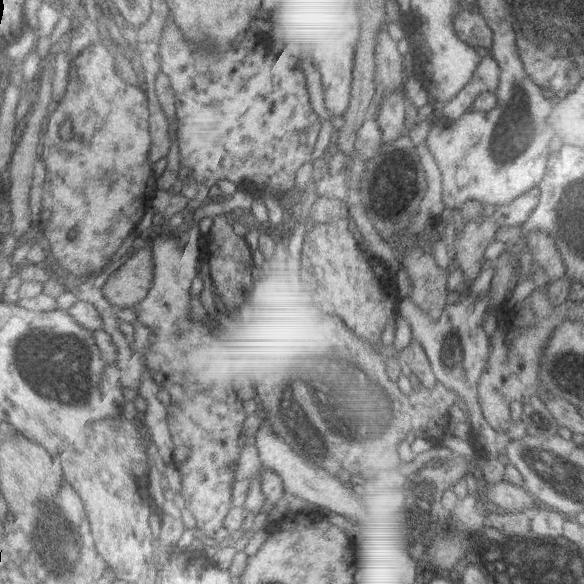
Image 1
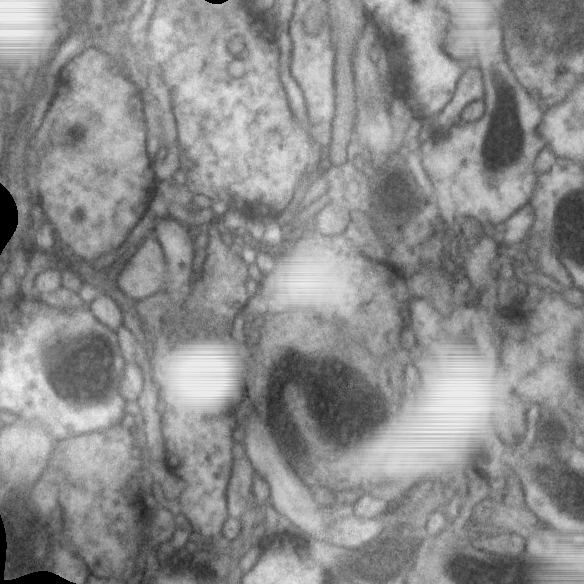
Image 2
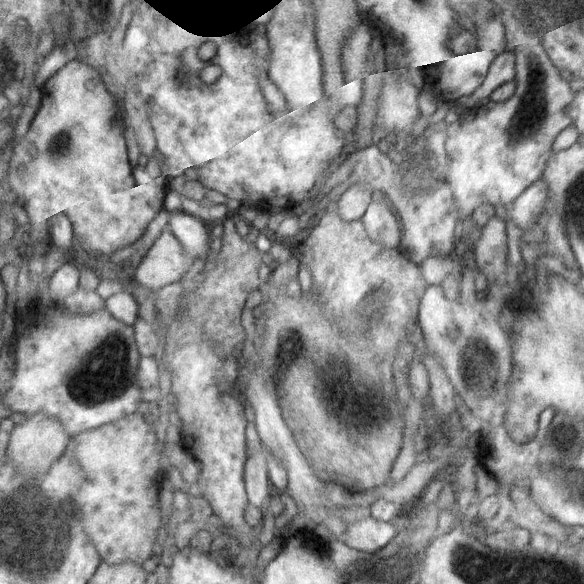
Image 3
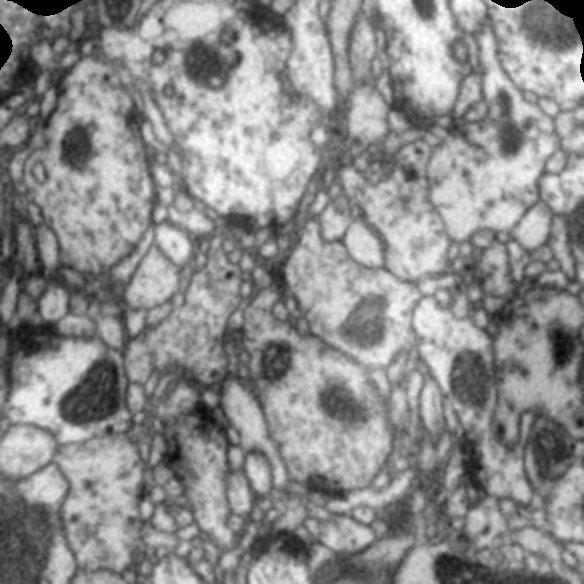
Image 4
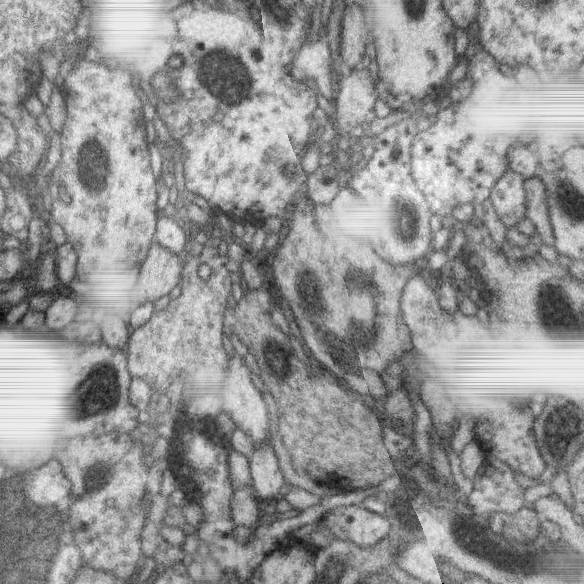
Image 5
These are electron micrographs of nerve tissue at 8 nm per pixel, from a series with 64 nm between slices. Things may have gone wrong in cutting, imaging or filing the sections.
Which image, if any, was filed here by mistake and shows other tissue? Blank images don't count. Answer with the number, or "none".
none

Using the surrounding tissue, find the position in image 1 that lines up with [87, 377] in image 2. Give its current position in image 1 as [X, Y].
[65, 379]

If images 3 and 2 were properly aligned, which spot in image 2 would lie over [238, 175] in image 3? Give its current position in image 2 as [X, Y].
[225, 180]

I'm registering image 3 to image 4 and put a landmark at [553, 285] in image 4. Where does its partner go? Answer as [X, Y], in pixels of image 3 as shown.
[554, 271]

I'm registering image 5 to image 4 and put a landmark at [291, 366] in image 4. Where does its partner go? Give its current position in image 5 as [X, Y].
[294, 379]

